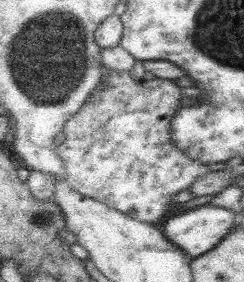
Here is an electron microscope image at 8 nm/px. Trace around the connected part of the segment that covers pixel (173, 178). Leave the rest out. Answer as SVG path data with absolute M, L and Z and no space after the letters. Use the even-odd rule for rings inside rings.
M107 70L108 75L106 77L101 77L98 85L102 87L97 90L96 87L94 91L88 95L88 99L82 103L82 107L74 114L71 118L67 119L61 127L61 131L65 136L65 140L61 145L56 146L56 153L59 158L61 158L61 164L63 164L63 175L65 175L65 182L67 186L73 191L79 191L79 195L83 195L86 198L91 198L95 201L109 206L109 208L119 211L123 215L131 217L131 219L138 220L141 223L155 223L156 221L161 221L167 217L167 213L172 215L175 213L175 208L177 205L175 202L171 201L171 196L176 194L178 191L183 191L186 189L189 191L189 187L197 177L204 175L205 173L213 170L217 166L199 163L199 161L193 161L189 159L187 155L181 154L169 140L171 131L169 131L169 122L171 122L171 117L173 113L181 109L179 106L179 98L183 99L183 95L179 94L179 87L177 87L171 80L161 80L153 79L153 81L144 81L143 79L135 80L134 77L128 75L128 72L117 72L112 70Z

